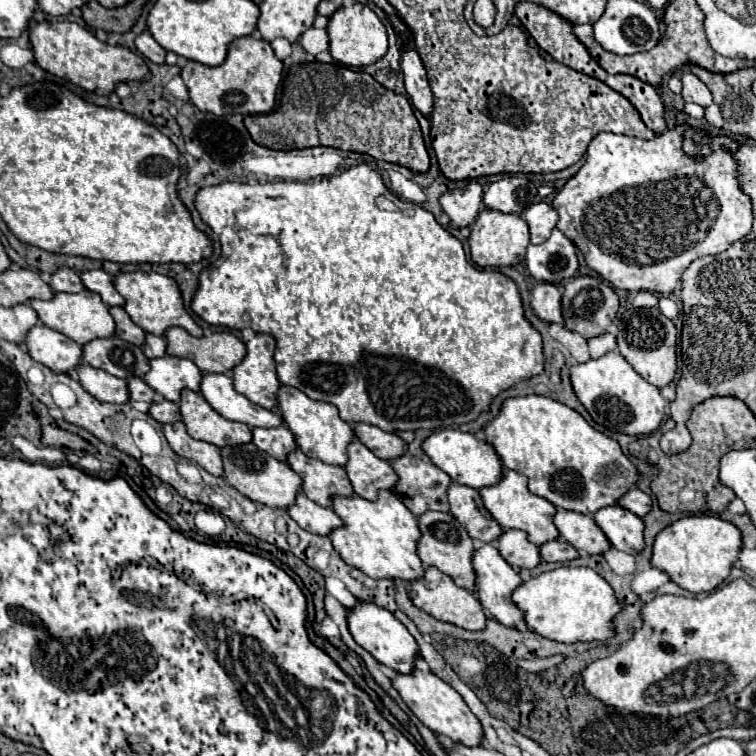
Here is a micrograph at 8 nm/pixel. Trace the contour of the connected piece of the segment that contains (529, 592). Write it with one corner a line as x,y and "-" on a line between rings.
561,566
543,572
523,582
513,592
515,604
525,612
525,620
533,632
555,642
591,642
609,640
615,636
615,616
621,612
623,602
617,600
615,590
593,568

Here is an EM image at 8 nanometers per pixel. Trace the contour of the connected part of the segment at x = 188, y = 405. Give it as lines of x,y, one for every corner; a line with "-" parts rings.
193,390
181,392
179,408
181,408
183,422
187,426
187,432
195,440
203,440
221,448
251,442
251,428
247,424
233,422
233,420
219,416
207,404
207,400

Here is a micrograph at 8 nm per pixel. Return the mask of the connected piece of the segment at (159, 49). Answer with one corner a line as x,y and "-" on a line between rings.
143,32
141,36
137,36
135,40
135,46
137,50
151,62
157,62
157,64
163,64
165,62
165,48
149,34
149,32

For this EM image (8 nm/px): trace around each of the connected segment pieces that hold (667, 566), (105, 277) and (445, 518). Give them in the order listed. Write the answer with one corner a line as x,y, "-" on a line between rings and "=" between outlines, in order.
709,514
685,516
657,534
651,564
667,572
671,580
681,588
687,588
695,594
711,592
717,586
721,586
725,578
731,574
731,568
739,558
741,546
743,546
743,534
733,522
=
87,270
81,274
81,280
87,290
101,294
101,298
107,306
123,306
123,296
119,296
119,292
115,292
111,274
107,274
103,270
=
425,512
423,516
419,516
419,526
421,526
423,536
419,540
417,552
423,564
439,568
441,572
451,576
455,584
459,584
461,588
475,592
475,570
471,564
475,546
473,546
471,536
467,536
467,530
451,514
445,514
445,512

